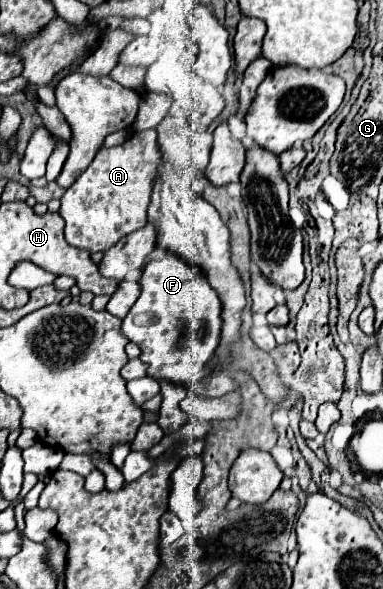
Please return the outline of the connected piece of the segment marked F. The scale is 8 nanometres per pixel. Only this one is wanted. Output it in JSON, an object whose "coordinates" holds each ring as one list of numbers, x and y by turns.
{"coordinates":[[166,255,162,259,154,259,146,265,144,273,142,273,142,279,140,279,140,285,142,285,142,293,138,297,138,301,134,303,134,307,130,309,130,313,126,315,126,319,122,321,122,333,134,341,142,353,140,353,140,359,142,363,146,363,146,375,156,379,156,381,170,381,170,383,184,383,188,385,188,393,186,398,179,403,180,409,183,410,183,404,186,404,188,397,198,397,191,389,192,381,198,377,198,373,206,367,208,359,214,355,216,347,218,347,218,341,220,341,220,327,222,327,222,319,220,319,220,313,222,313,222,303,216,295,216,291,208,285,206,277,198,271,198,269,192,269,190,265,186,265,186,261,178,259,176,255]]}

